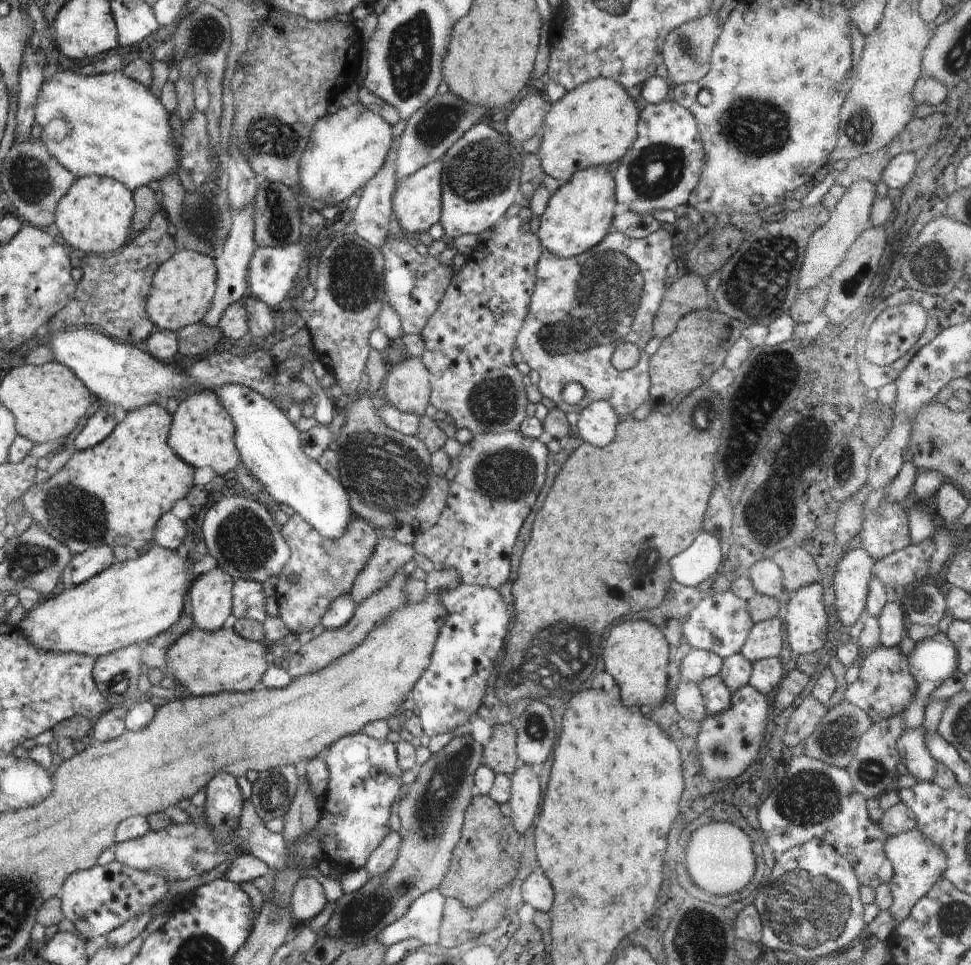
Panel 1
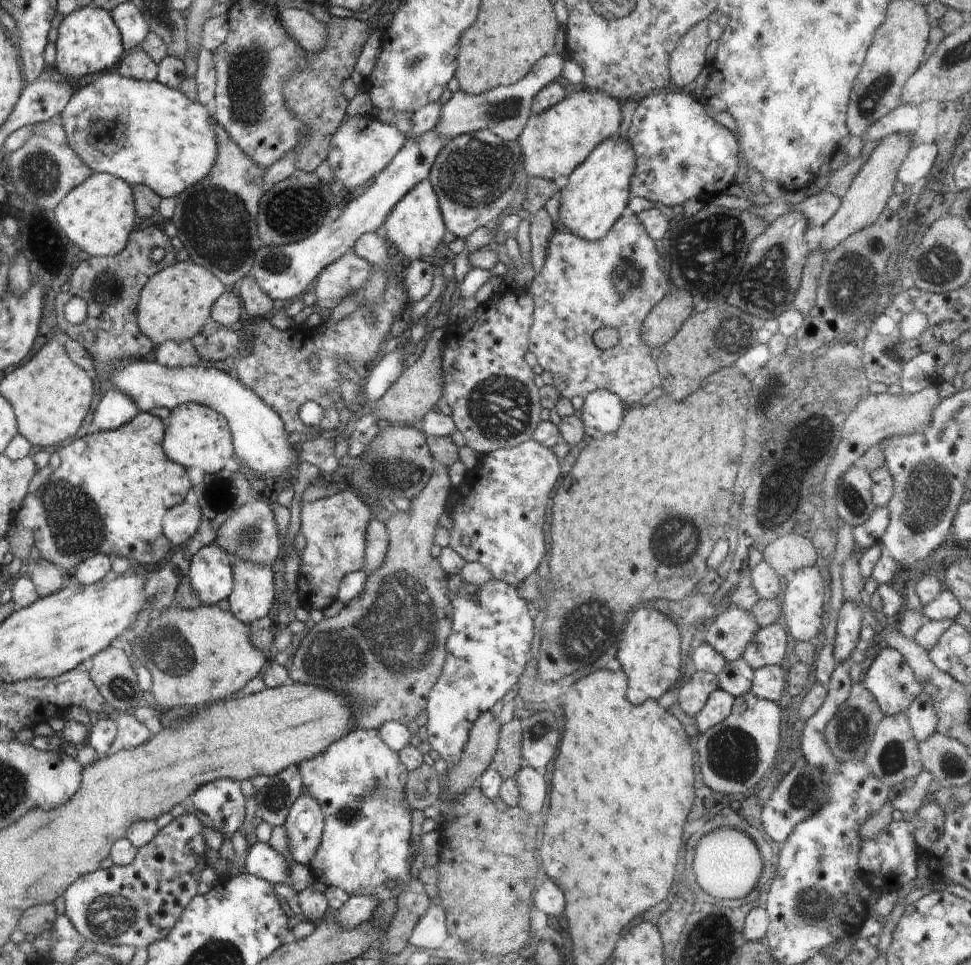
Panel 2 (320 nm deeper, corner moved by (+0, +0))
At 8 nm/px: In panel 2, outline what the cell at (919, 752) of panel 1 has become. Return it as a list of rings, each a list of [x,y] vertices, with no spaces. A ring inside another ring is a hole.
[[[925,693],[920,694],[910,704],[906,716],[918,744],[928,740],[936,731],[937,713],[933,703]]]

